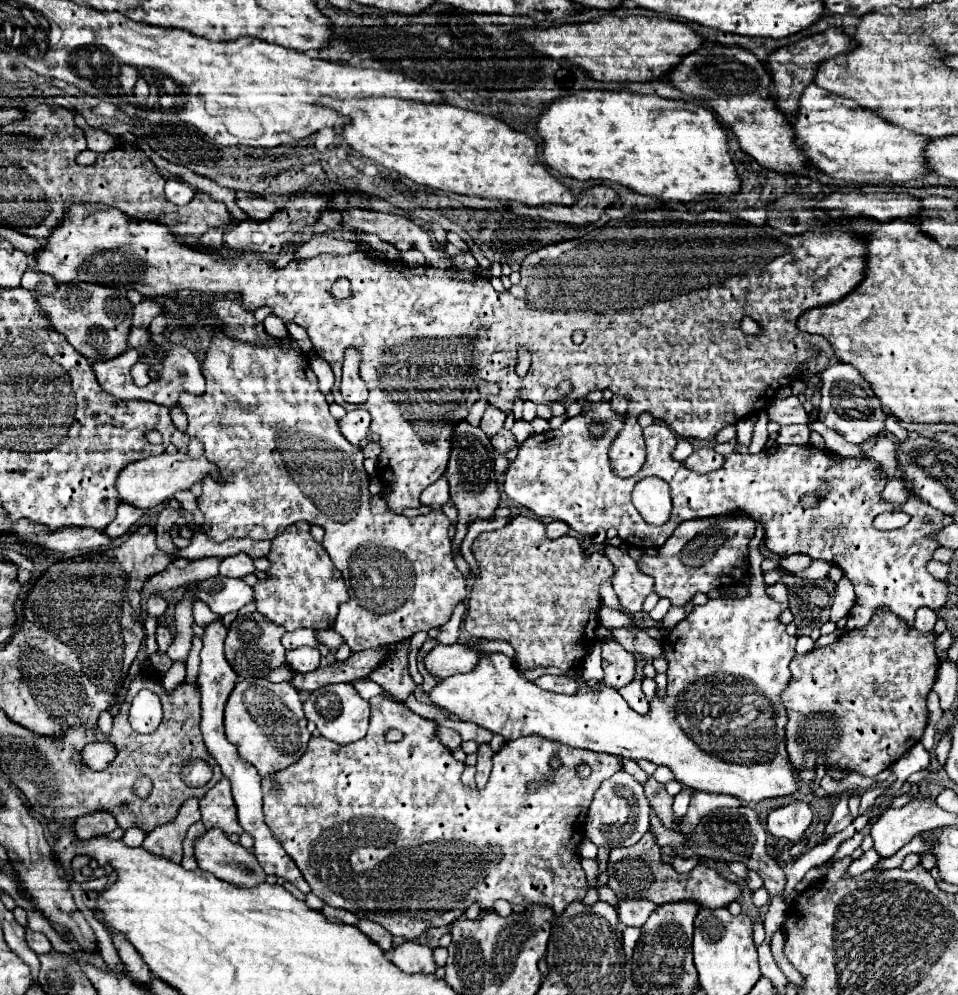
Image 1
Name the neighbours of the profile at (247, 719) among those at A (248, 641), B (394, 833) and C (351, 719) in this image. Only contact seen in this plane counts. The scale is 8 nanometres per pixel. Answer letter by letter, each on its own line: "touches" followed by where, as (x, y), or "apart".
A: touches (252, 678)
B: touches (291, 764)
C: touches (304, 712)

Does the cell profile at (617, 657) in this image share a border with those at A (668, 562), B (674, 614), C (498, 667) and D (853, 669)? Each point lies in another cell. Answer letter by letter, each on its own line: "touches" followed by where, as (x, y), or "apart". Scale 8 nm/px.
A: apart
B: apart
C: touches (609, 686)
D: apart

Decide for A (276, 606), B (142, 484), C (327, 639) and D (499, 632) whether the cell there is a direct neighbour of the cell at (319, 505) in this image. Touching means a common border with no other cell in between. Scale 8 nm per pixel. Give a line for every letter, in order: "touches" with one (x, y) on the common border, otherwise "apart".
A: touches (343, 581)
B: touches (218, 470)
C: touches (338, 635)
D: touches (468, 594)

